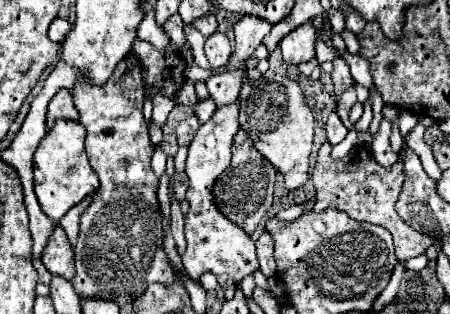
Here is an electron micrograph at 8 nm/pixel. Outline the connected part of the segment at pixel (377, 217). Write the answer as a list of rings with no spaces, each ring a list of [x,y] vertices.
[[[324,142],[314,170],[312,170],[312,180],[316,186],[316,204],[314,204],[314,212],[322,212],[326,208],[338,208],[344,210],[350,218],[358,220],[358,222],[368,222],[368,224],[378,224],[382,228],[386,228],[392,236],[394,236],[394,246],[396,246],[396,260],[408,260],[414,256],[424,254],[424,250],[428,250],[428,246],[434,244],[434,236],[430,234],[420,234],[418,230],[412,230],[396,212],[396,198],[400,196],[402,184],[404,184],[404,154],[400,152],[398,160],[392,166],[380,166],[370,148],[364,144],[354,146],[346,158],[342,160],[334,160],[330,156],[332,152],[332,144]]]

